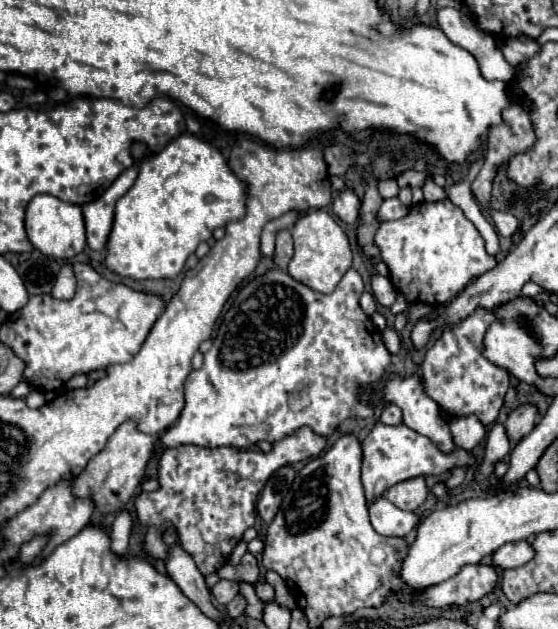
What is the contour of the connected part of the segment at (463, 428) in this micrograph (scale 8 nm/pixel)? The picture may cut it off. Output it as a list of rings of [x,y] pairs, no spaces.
[[[466,416],[466,418],[454,418],[450,422],[450,432],[454,438],[454,444],[460,450],[472,452],[486,436],[484,426],[480,424],[480,420],[476,416]]]

